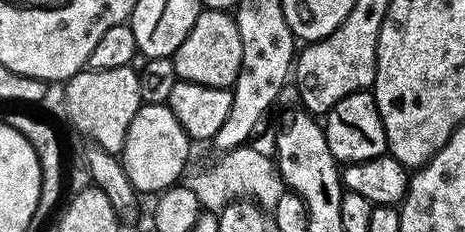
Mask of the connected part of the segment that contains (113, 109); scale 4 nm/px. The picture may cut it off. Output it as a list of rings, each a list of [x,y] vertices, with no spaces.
[[[133,66],[127,68],[115,68],[111,72],[99,72],[98,70],[86,69],[76,74],[70,82],[64,83],[65,110],[73,121],[73,126],[81,134],[86,134],[88,141],[99,148],[105,149],[107,153],[120,155],[125,149],[127,132],[131,128],[131,120],[140,112],[143,105],[141,93],[139,92],[140,73]]]

